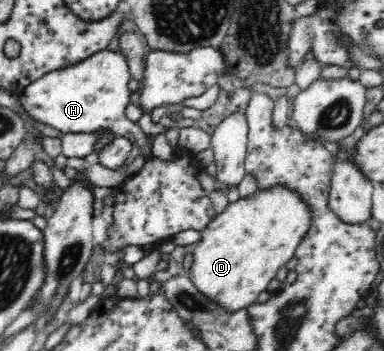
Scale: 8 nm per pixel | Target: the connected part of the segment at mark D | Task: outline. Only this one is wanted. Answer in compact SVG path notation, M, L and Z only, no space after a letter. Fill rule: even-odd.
M260 190L250 198L240 198L214 216L199 233L200 239L194 245L192 263L186 270L187 276L201 295L213 301L226 313L245 309L256 302L258 294L266 290L268 283L275 278L276 271L294 256L296 246L304 237L309 225L310 214L307 205L296 194L292 194L292 190Z

